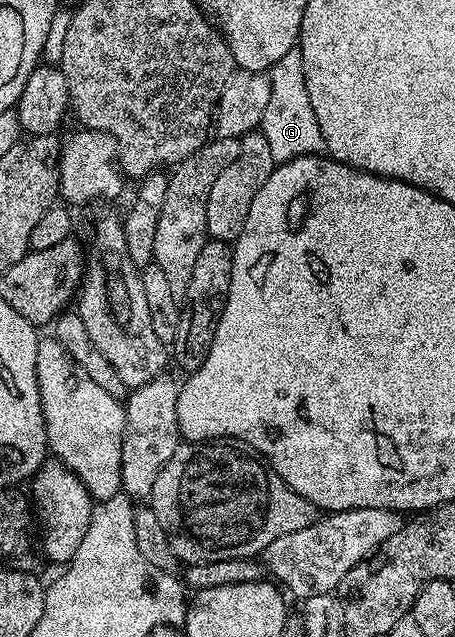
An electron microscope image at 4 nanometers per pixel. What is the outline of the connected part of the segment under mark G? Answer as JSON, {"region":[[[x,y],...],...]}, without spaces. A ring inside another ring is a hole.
{"region":[[[298,47],[290,51],[269,70],[269,107],[261,119],[259,129],[269,143],[269,151],[276,163],[292,161],[298,157],[318,157],[325,150],[325,135],[317,127],[317,115],[309,103],[309,91],[305,91],[305,63],[301,63]]]}

